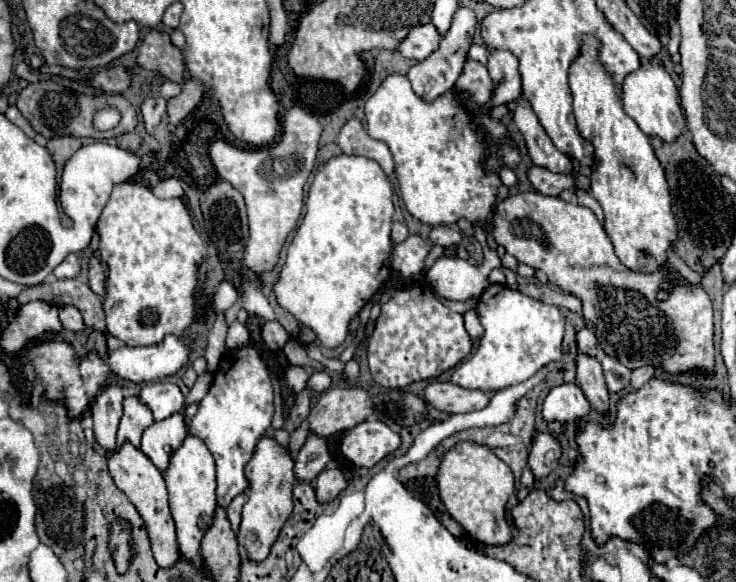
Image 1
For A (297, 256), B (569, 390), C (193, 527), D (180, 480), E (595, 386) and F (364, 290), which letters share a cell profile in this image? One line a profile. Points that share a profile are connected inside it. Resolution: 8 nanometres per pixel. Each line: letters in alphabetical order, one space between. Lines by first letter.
A F
B
C D
E

